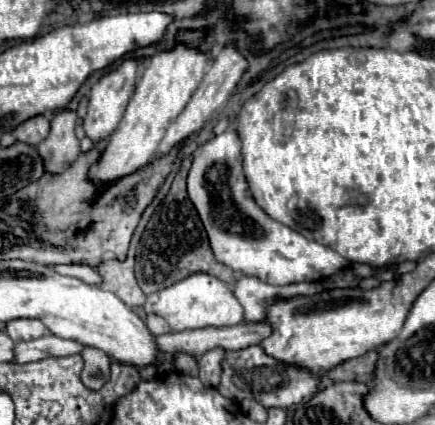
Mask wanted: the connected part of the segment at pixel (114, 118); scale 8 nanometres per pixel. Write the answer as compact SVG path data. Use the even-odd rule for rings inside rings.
M127 59L123 61L115 71L107 73L105 77L99 79L99 83L95 83L91 87L91 95L89 95L89 107L87 107L87 115L83 119L83 129L85 129L85 135L93 141L93 143L99 143L99 141L105 141L119 125L123 113L125 113L125 107L127 107L127 101L133 93L133 87L137 83L137 75L139 75L139 69L141 69L141 63L139 61L133 61L133 59Z

